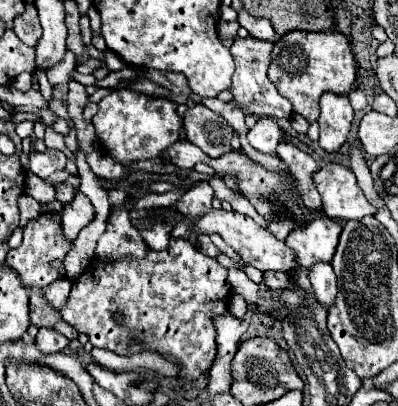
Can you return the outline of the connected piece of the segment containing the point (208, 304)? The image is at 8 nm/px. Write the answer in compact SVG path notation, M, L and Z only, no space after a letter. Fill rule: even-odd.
M186 238L172 240L166 250L154 252L150 250L148 258L138 262L138 260L116 260L116 262L96 262L92 260L86 272L74 280L72 292L68 298L68 304L60 310L62 318L74 326L78 332L86 334L96 348L112 350L118 355L126 355L128 346L133 340L138 340L146 344L146 348L164 348L166 354L172 354L180 362L180 378L184 380L194 380L200 374L208 370L216 356L216 342L214 342L214 326L212 326L212 316L214 314L224 314L228 308L228 300L231 285L226 278L228 270L216 262L216 258L210 258L202 254L198 248L194 248ZM116 314L122 314L122 324L114 320Z

